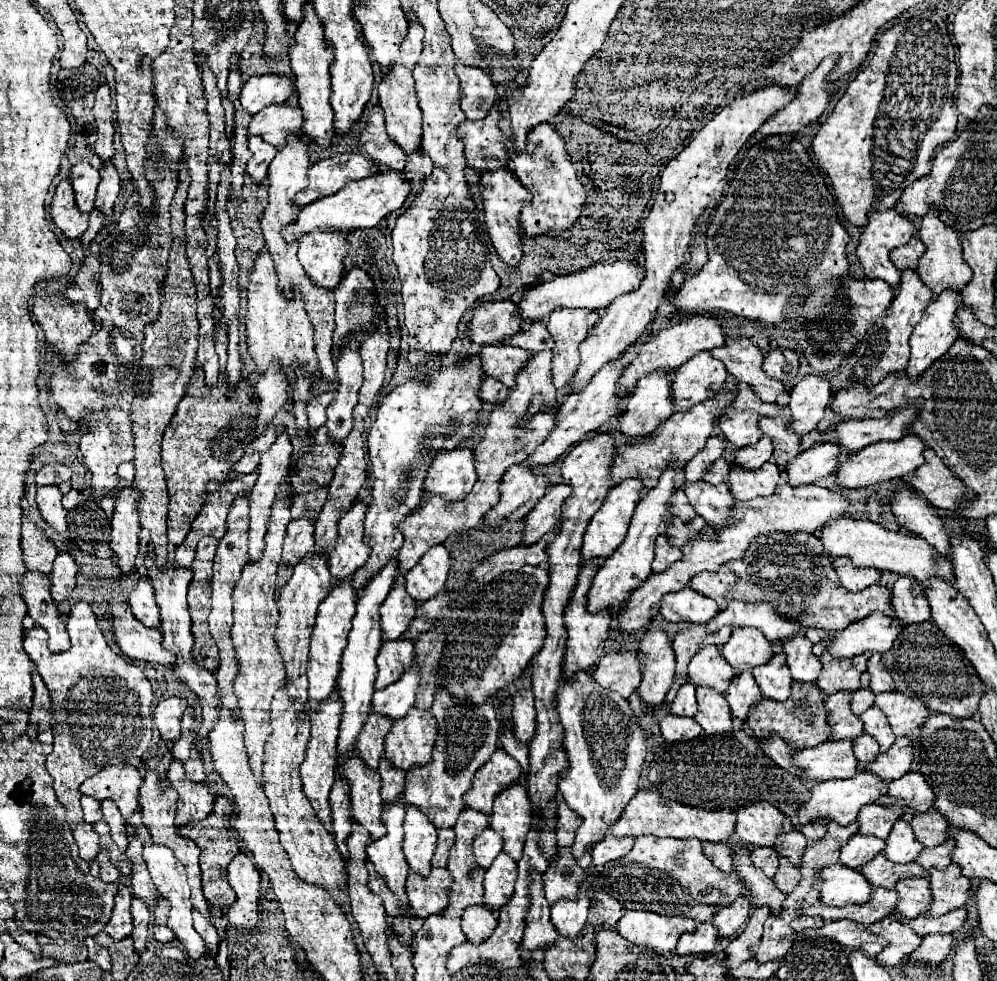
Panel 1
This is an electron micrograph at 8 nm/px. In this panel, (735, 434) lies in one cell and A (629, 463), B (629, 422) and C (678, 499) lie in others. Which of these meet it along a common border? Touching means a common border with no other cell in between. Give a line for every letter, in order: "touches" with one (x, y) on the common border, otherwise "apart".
A: touches (723, 414)
B: apart
C: apart

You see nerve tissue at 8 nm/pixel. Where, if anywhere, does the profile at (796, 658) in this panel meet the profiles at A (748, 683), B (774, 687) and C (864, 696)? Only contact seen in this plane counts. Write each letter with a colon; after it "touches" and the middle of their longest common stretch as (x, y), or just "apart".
A: apart
B: touches (787, 664)
C: apart

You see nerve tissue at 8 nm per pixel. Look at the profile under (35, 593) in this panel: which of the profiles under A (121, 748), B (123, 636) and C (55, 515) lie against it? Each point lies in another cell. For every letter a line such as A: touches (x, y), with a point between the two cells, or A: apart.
A: touches (47, 638)
B: apart
C: apart

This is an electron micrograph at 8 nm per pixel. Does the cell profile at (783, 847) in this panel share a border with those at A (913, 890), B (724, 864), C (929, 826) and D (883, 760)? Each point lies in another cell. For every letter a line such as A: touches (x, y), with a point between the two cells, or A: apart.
A: apart
B: apart
C: apart
D: apart

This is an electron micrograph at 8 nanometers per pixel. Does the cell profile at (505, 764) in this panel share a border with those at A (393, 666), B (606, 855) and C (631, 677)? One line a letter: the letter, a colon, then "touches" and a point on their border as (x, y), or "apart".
A: apart
B: apart
C: apart

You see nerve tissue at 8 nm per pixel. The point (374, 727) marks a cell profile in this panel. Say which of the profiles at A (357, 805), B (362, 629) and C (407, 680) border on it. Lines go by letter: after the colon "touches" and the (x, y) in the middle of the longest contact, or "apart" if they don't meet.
A: touches (364, 763)
B: touches (361, 730)
C: touches (382, 713)

